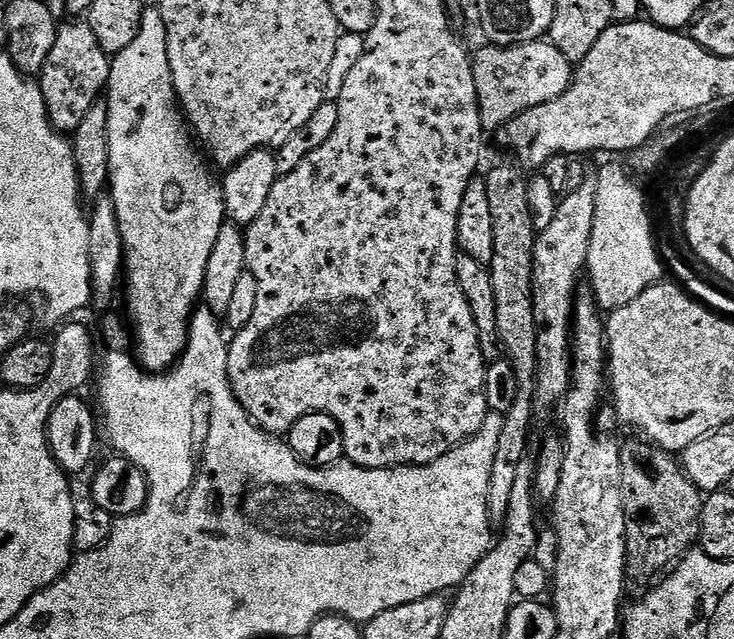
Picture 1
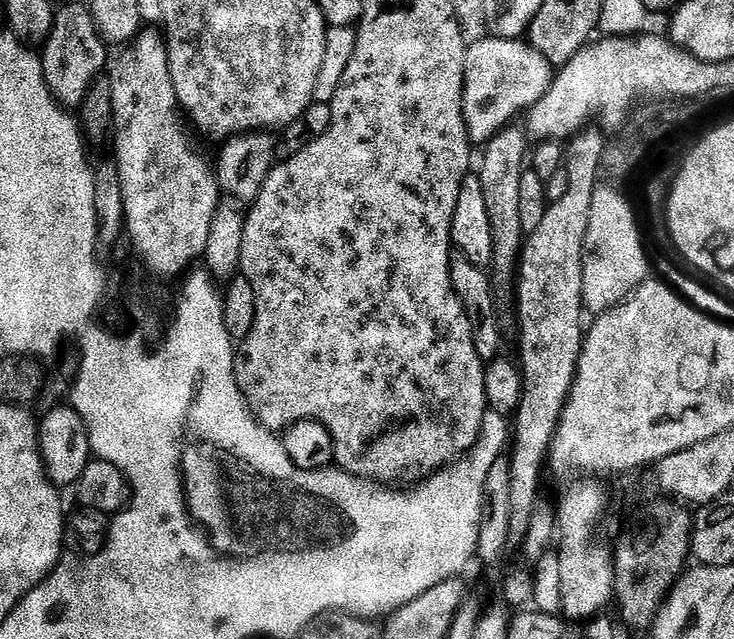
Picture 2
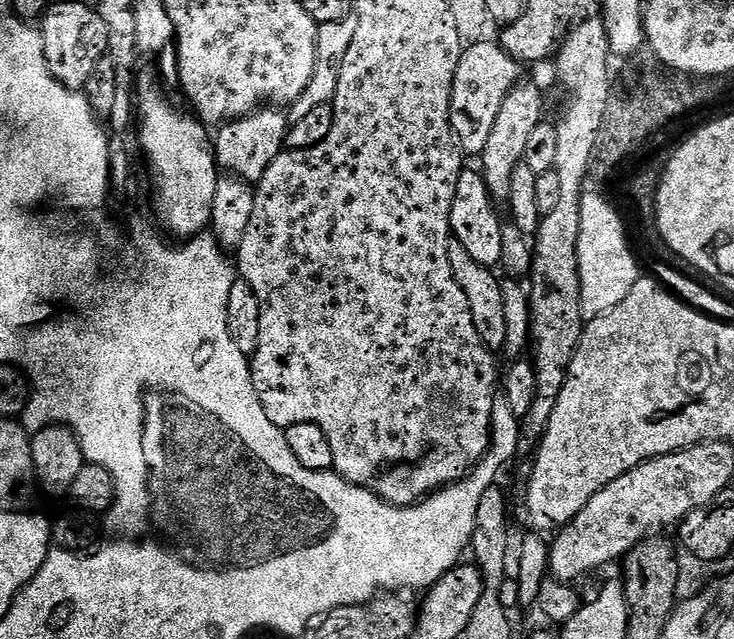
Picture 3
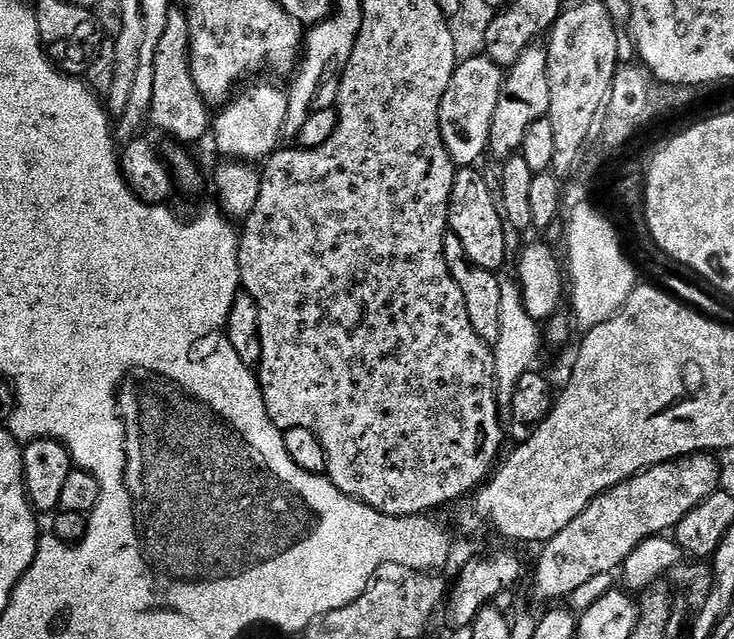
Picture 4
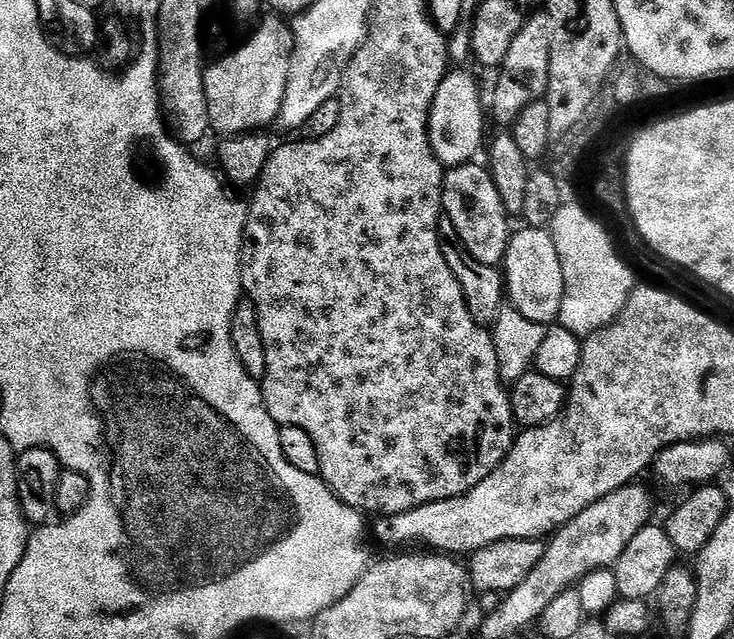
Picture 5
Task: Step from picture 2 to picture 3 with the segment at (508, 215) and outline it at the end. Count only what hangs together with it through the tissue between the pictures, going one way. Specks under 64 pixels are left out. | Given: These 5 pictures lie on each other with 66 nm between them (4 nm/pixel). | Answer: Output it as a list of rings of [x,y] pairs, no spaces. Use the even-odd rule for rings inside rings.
[[[518,83],[502,102],[494,128],[490,132],[490,138],[486,141],[485,149],[478,155],[478,161],[480,161],[478,168],[484,177],[493,201],[508,202],[510,200],[514,172],[520,164],[525,163],[524,155],[526,154],[526,146],[529,145],[530,134],[545,119],[545,116],[544,96],[536,84]]]

